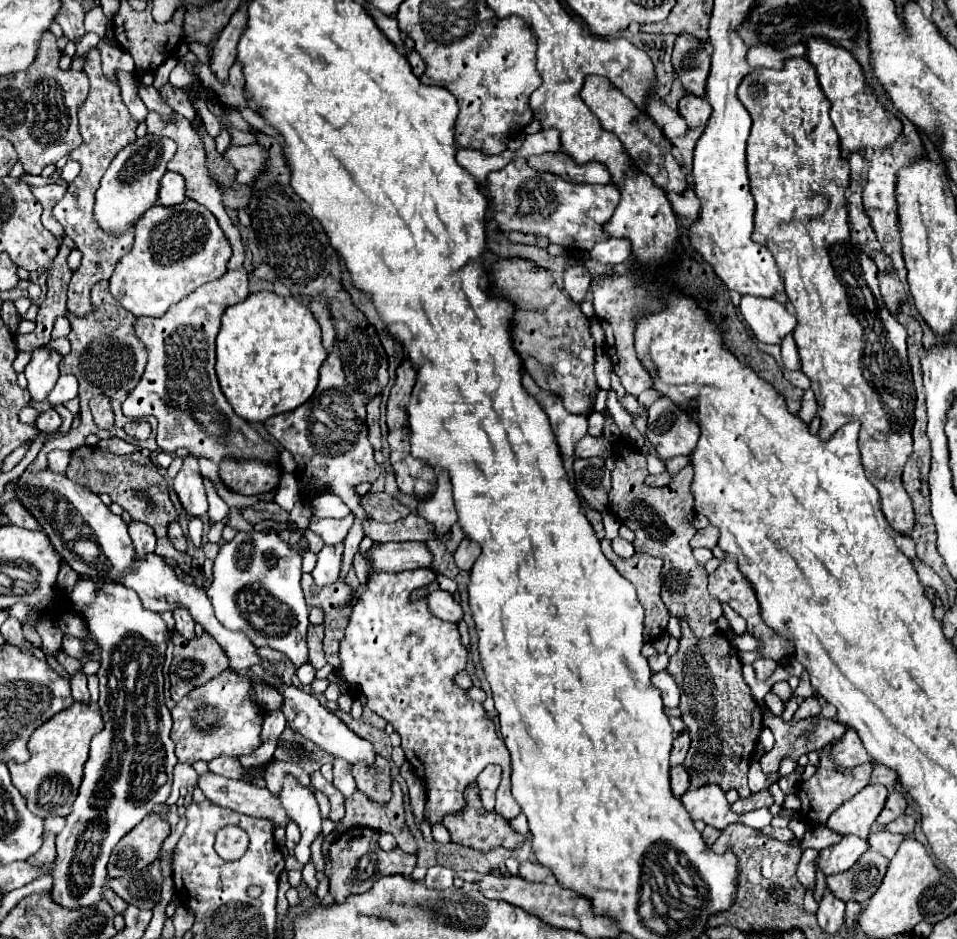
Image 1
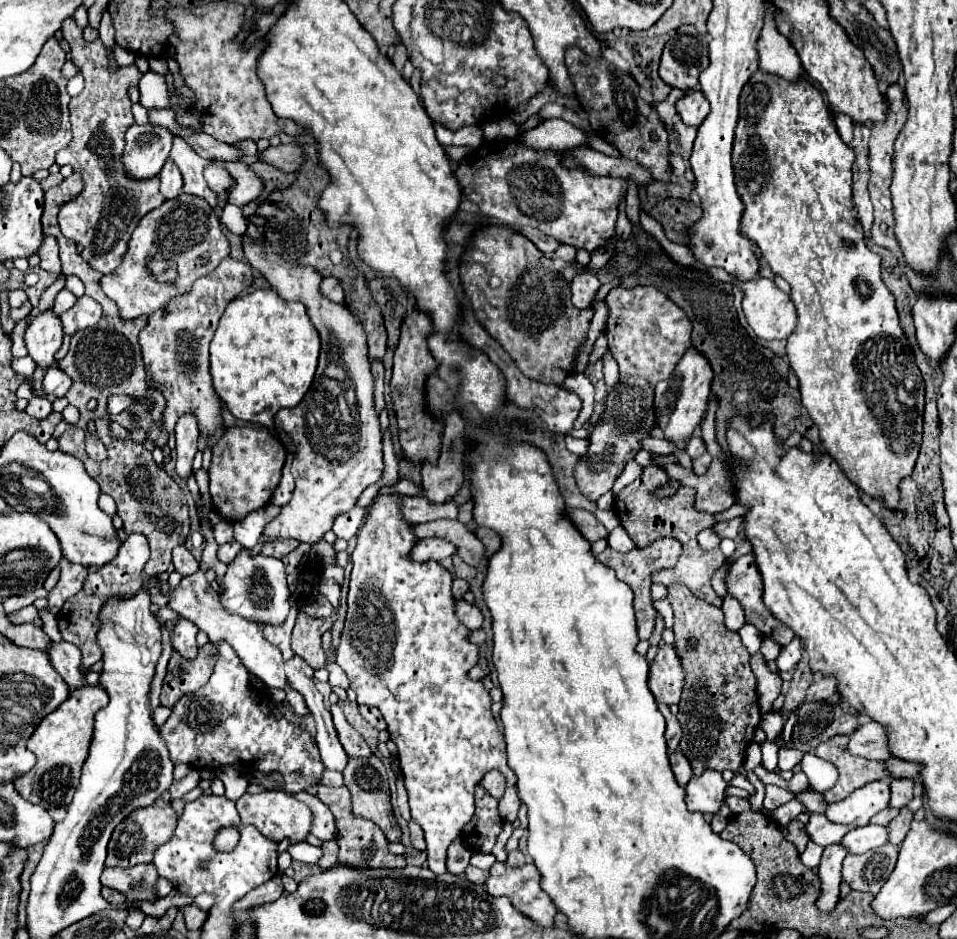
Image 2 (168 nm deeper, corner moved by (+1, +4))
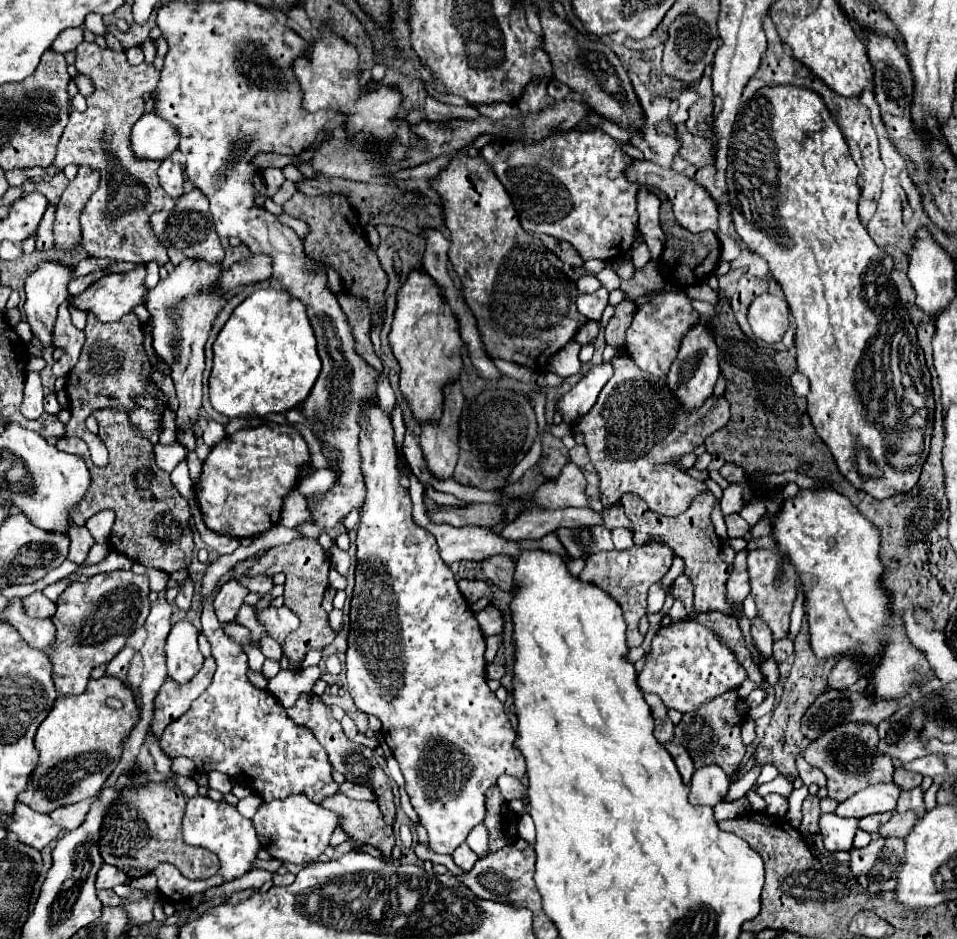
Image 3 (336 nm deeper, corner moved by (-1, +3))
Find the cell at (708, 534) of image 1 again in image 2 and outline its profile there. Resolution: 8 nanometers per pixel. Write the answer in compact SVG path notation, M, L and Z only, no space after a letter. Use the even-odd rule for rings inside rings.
M741 517L737 519L731 519L731 521L723 521L723 523L715 523L715 531L717 535L723 539L723 537L729 537L729 539L735 539L737 533L741 529Z

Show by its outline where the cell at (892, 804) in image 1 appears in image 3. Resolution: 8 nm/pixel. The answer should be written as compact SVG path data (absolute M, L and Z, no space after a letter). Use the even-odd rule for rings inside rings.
M897 768L895 770L895 784L901 788L901 790L913 790L921 784L921 776L917 772L907 772L905 768Z

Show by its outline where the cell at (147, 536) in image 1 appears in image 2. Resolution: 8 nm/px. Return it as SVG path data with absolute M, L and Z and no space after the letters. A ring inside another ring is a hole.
M129 535L127 541L121 545L119 553L115 559L111 559L109 563L105 563L105 567L99 569L89 569L83 589L69 597L63 605L63 609L57 615L57 623L59 623L59 631L63 635L65 641L73 643L79 647L81 651L81 673L85 675L99 659L101 659L101 647L97 645L97 631L101 629L101 607L109 601L109 599L123 599L123 597L131 597L135 593L141 591L143 587L143 567L149 559L149 543L143 535Z

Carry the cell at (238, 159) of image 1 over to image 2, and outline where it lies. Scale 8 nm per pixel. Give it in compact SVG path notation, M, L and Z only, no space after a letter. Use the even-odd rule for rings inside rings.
M279 145L279 147L269 147L263 153L259 153L261 161L285 171L293 173L301 167L305 159L305 151L299 145Z

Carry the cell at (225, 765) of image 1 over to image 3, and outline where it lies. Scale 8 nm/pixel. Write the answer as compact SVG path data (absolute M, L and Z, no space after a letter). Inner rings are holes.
M243 798L237 804L237 810L245 816L245 818L253 818L253 814L257 812L257 808L261 806L261 798Z

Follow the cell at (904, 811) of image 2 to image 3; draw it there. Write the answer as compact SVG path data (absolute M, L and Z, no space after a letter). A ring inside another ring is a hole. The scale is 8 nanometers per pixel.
M915 788L911 792L901 792L899 802L897 802L897 812L915 812L921 818L927 812L923 804L921 788Z

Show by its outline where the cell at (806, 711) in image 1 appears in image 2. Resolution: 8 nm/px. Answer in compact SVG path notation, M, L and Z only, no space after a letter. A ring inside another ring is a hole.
M817 677L807 689L807 701L825 701L835 693L835 679Z

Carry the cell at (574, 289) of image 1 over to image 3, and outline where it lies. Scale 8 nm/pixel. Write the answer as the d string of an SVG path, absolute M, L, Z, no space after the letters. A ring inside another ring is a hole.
M601 286L597 292L591 292L591 294L579 294L579 298L577 298L577 308L579 308L579 312L581 312L585 318L599 322L603 310L605 310L605 306L607 306L607 296L609 296L609 292L607 292L607 288L603 288L603 286Z

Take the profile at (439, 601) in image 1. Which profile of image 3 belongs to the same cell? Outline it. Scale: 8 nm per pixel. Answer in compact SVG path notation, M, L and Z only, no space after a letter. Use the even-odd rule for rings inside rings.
M485 606L481 612L475 612L475 618L481 626L481 632L483 636L491 636L491 634L499 634L503 630L503 620L501 620L501 614L495 606Z

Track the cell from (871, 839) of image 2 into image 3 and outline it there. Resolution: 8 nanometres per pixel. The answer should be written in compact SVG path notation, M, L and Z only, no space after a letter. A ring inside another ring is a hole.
M895 812L893 818L879 828L879 836L881 838L905 838L915 822L917 822L917 816L913 812L907 812L907 814Z

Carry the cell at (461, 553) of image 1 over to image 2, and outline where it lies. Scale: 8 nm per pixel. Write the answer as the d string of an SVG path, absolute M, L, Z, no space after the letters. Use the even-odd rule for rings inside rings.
M479 529L477 531L477 537L487 547L487 555L489 557L501 549L501 537L495 531L491 531L491 529Z

